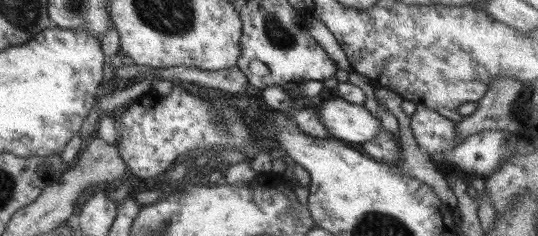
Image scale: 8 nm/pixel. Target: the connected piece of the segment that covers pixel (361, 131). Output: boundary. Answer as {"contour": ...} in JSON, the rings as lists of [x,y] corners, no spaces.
{"contour":[[[341,98],[326,101],[317,115],[332,136],[343,141],[363,144],[380,131],[380,121],[370,111]]]}

